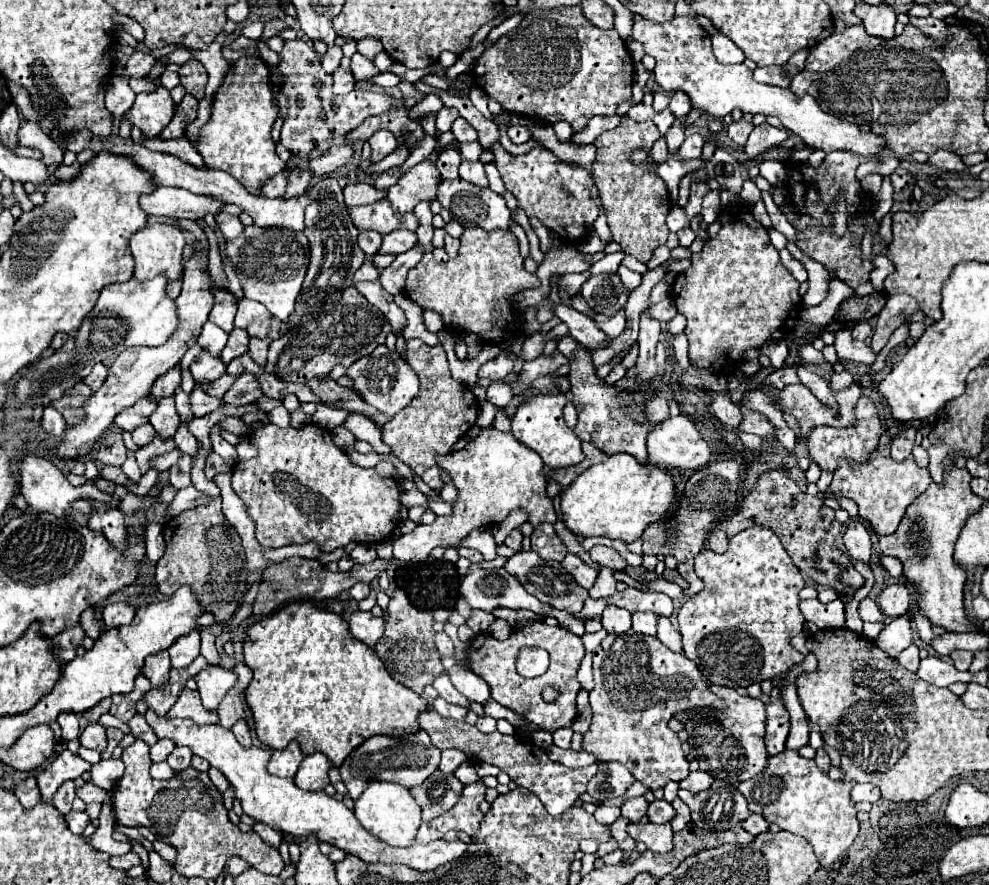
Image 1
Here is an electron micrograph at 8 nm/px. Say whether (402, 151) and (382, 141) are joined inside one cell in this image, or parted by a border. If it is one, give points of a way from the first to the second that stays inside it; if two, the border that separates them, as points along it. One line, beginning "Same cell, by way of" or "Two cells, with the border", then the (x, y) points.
Two cells, with the border (373, 164), (380, 162), (386, 156), (393, 153), (398, 146)

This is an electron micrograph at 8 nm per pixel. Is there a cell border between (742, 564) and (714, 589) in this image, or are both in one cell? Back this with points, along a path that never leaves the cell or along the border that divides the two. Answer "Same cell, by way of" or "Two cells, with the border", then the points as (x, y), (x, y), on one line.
Same cell, by way of (739, 571)

